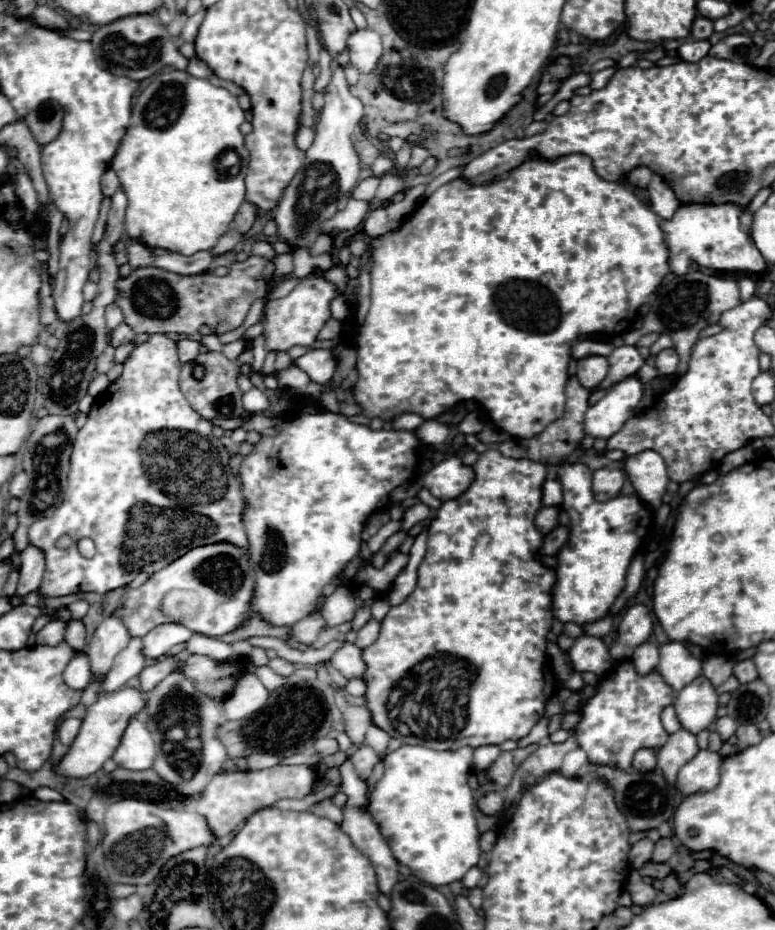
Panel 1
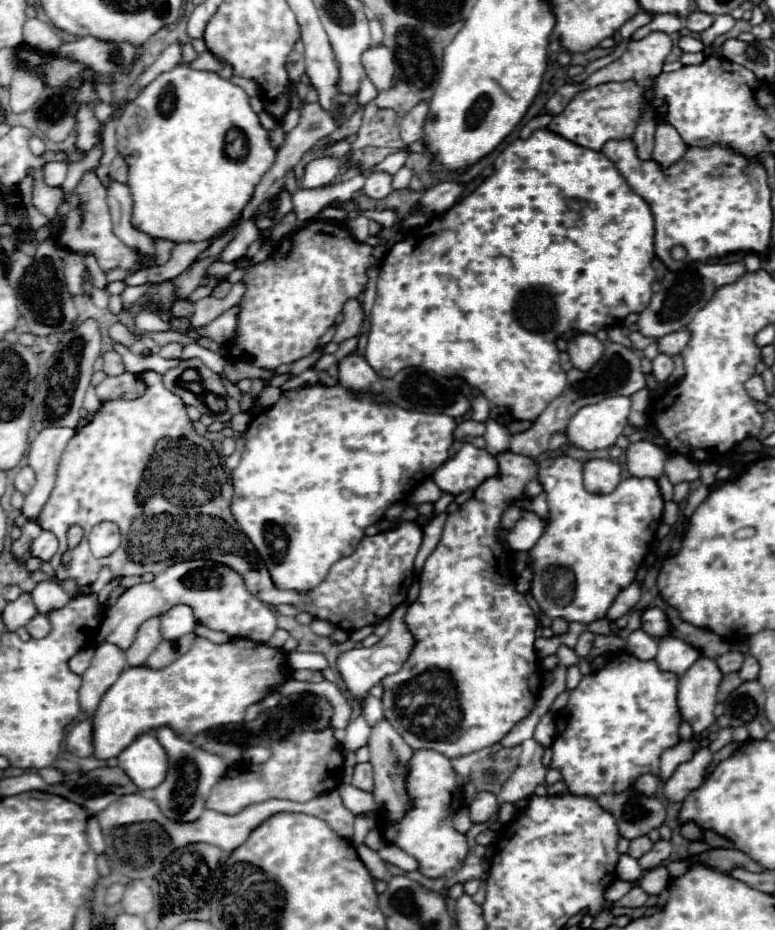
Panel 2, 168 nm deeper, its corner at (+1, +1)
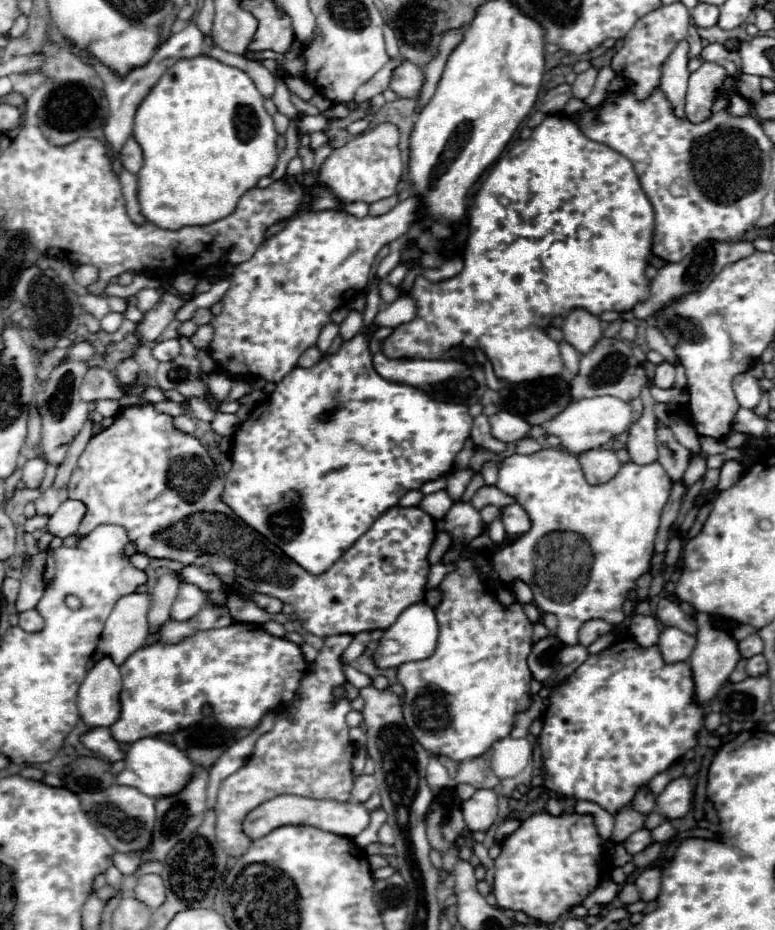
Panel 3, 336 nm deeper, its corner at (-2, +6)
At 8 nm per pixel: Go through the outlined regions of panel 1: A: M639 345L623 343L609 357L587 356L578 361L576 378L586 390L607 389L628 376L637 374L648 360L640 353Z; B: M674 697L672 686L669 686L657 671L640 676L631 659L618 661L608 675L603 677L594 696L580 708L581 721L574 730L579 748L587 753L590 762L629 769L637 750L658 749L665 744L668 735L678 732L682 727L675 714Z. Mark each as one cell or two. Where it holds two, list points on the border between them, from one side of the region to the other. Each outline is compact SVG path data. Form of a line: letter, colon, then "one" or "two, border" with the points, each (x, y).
A: two, border (607, 357), (608, 374), (602, 380), (600, 387)
B: two, border (672, 705), (667, 705), (659, 715), (662, 727), (668, 734)

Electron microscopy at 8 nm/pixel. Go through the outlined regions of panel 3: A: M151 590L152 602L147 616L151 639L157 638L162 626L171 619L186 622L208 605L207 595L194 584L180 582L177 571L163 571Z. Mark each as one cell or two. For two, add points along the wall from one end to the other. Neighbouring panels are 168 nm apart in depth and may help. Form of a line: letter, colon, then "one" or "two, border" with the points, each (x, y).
A: two, border (182, 583), (170, 605), (170, 618)

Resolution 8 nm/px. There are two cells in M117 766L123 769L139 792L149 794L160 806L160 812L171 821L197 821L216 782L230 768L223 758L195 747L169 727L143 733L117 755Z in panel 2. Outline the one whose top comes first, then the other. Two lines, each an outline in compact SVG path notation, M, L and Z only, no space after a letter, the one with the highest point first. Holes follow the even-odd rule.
M162 727L154 732L158 742L168 753L169 771L165 781L151 790L149 795L160 806L160 812L167 819L180 823L197 821L205 811L205 803L212 788L230 767L223 758L195 747L188 739L181 738L169 727Z
M155 732L143 733L117 755L117 766L123 769L139 792L150 794L165 781L169 757L155 737Z

